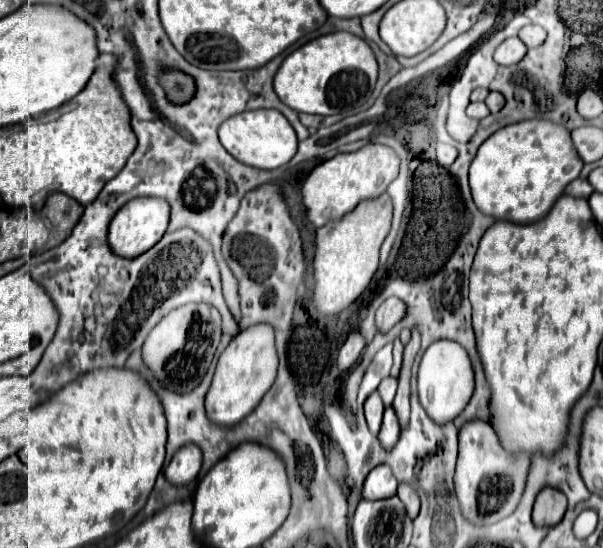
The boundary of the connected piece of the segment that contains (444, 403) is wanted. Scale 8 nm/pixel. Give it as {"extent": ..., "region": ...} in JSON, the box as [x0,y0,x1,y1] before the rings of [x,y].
{"extent":[417,340,475,424],"region":[[[451,340],[433,342],[421,358],[417,384],[419,384],[421,406],[425,408],[429,418],[433,418],[437,424],[451,422],[457,414],[465,410],[475,390],[475,374],[465,348],[461,348],[461,344]]]}

